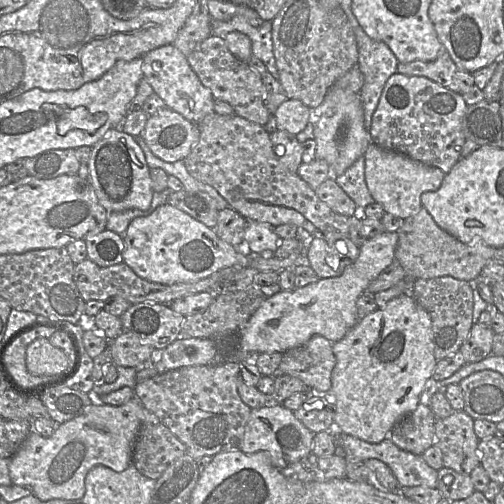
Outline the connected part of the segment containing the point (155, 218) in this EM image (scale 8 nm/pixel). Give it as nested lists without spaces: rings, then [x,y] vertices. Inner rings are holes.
[[[164,204],[157,207],[147,216],[134,218],[123,236],[123,263],[142,279],[172,285],[204,279],[220,269],[234,265],[255,268],[259,272],[280,272],[285,268],[309,266],[307,250],[313,238],[306,230],[298,227],[298,239],[302,241],[302,251],[287,258],[272,256],[272,251],[254,253],[247,248],[238,252],[234,246],[221,240],[215,232],[187,213]]]

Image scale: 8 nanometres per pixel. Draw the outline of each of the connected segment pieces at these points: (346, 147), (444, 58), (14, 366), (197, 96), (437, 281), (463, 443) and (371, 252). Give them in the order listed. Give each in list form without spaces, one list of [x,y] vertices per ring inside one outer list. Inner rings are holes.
[[[336,86],[329,89],[323,102],[312,109],[310,120],[314,125],[316,159],[325,160],[331,170],[331,179],[343,174],[372,143],[369,130],[364,125],[364,111],[359,93]]]
[[[446,51],[440,52],[432,61],[416,60],[397,65],[397,72],[404,75],[424,76],[462,94],[474,85],[472,72],[458,67]]]
[[[39,327],[16,339],[5,353],[5,363],[15,380],[24,388],[36,391],[45,383],[48,376],[29,376],[26,367],[26,349],[37,338],[49,338],[55,330],[51,327]]]
[[[173,44],[154,48],[145,53],[142,59],[143,79],[151,85],[154,94],[157,94],[168,108],[195,124],[215,112],[215,98],[210,89],[202,84],[187,58]]]
[[[450,276],[421,278],[411,284],[411,295],[430,315],[434,356],[437,361],[458,352],[469,336],[473,325],[473,290],[469,282]]]
[[[464,410],[436,420],[433,446],[440,450],[446,468],[470,475],[481,465],[479,441],[474,431],[474,419]]]
[[[385,231],[368,238],[359,247],[358,258],[340,276],[319,278],[315,283],[290,291],[281,290],[273,296],[267,297],[238,332],[239,348],[246,354],[284,353],[305,344],[313,336],[322,336],[332,343],[341,340],[358,323],[356,302],[359,296],[366,290],[369,283],[395,259],[397,243],[397,232]]]

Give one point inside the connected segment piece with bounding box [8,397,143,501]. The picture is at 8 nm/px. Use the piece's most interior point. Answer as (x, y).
(55, 467)

